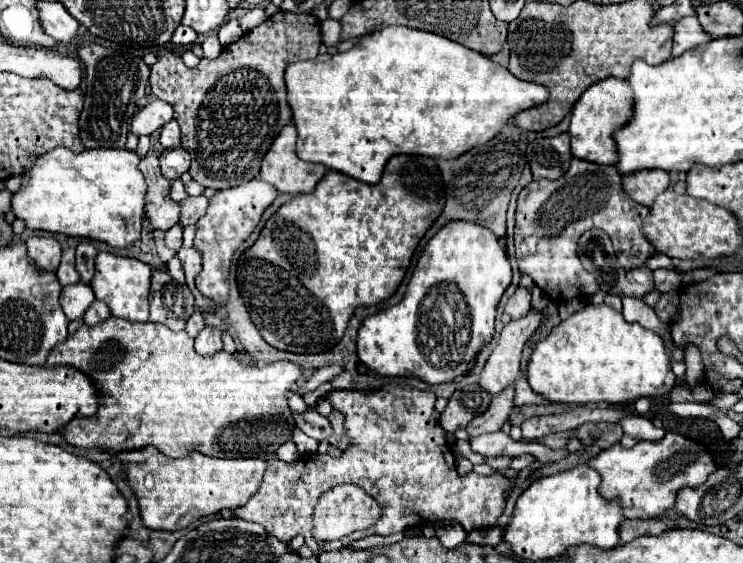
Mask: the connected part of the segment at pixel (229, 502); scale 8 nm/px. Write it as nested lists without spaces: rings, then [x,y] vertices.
[[[155,447],[125,451],[117,455],[127,469],[127,481],[139,497],[143,523],[149,529],[177,531],[193,521],[215,515],[221,509],[237,509],[245,505],[257,491],[267,469],[261,457],[249,459],[215,459],[201,453],[189,453],[183,459],[169,459]]]

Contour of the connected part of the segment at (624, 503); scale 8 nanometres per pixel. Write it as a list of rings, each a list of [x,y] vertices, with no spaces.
[[[667,433],[661,441],[641,441],[631,449],[613,445],[601,451],[587,463],[601,475],[599,495],[603,499],[619,499],[623,515],[627,519],[653,519],[661,511],[669,509],[683,485],[697,487],[705,483],[707,475],[717,467],[713,465],[711,453],[705,453],[703,445],[689,441],[683,435]]]

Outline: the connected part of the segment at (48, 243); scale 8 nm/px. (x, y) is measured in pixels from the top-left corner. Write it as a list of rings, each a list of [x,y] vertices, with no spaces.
[[[31,237],[27,239],[29,257],[35,261],[39,271],[55,273],[61,261],[61,245],[53,237]]]

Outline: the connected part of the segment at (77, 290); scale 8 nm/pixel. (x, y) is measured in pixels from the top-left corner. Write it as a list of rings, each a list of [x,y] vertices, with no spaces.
[[[75,283],[75,285],[65,285],[61,291],[61,307],[67,315],[69,321],[83,317],[87,307],[95,301],[93,289],[87,283]]]

